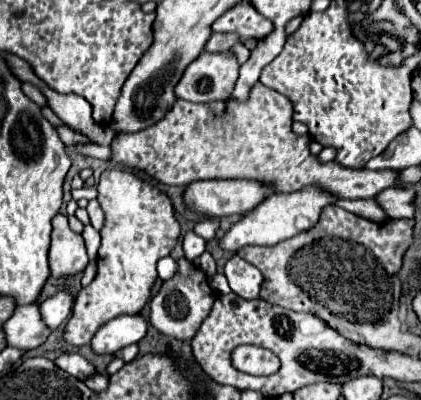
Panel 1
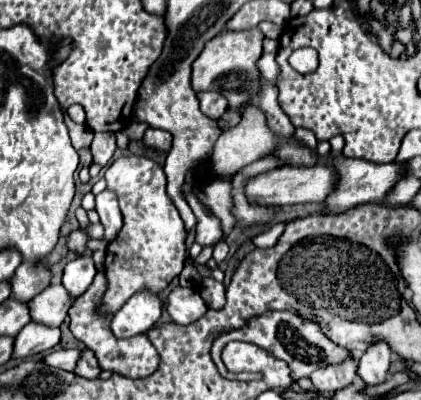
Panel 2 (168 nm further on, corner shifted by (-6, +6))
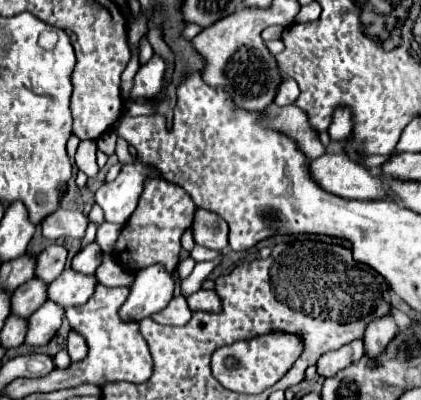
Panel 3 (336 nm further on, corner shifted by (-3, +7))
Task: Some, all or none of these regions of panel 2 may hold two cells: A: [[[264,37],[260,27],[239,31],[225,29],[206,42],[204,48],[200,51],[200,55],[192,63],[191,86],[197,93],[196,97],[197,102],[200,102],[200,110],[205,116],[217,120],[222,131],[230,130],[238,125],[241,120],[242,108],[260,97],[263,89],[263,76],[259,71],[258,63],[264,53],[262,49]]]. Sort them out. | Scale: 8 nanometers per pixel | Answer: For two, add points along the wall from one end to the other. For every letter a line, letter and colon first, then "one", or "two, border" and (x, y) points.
A: two, border (196, 92), (214, 90), (223, 96), (226, 100), (226, 108), (218, 120)

